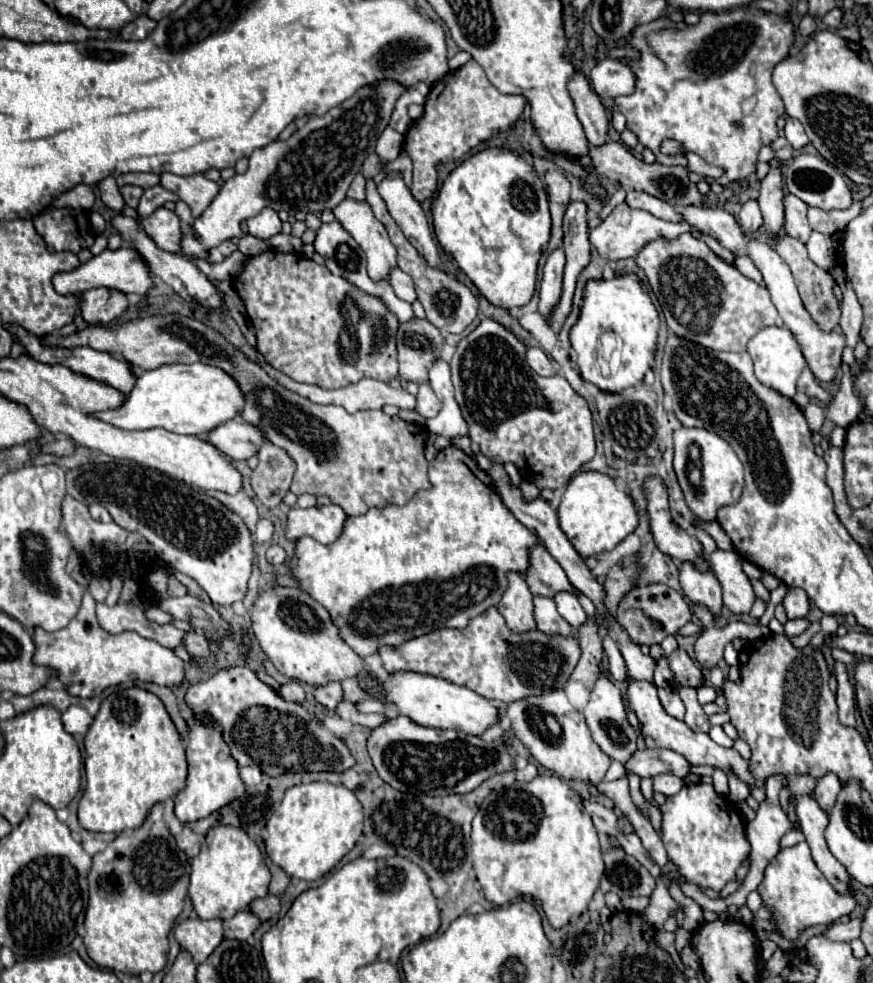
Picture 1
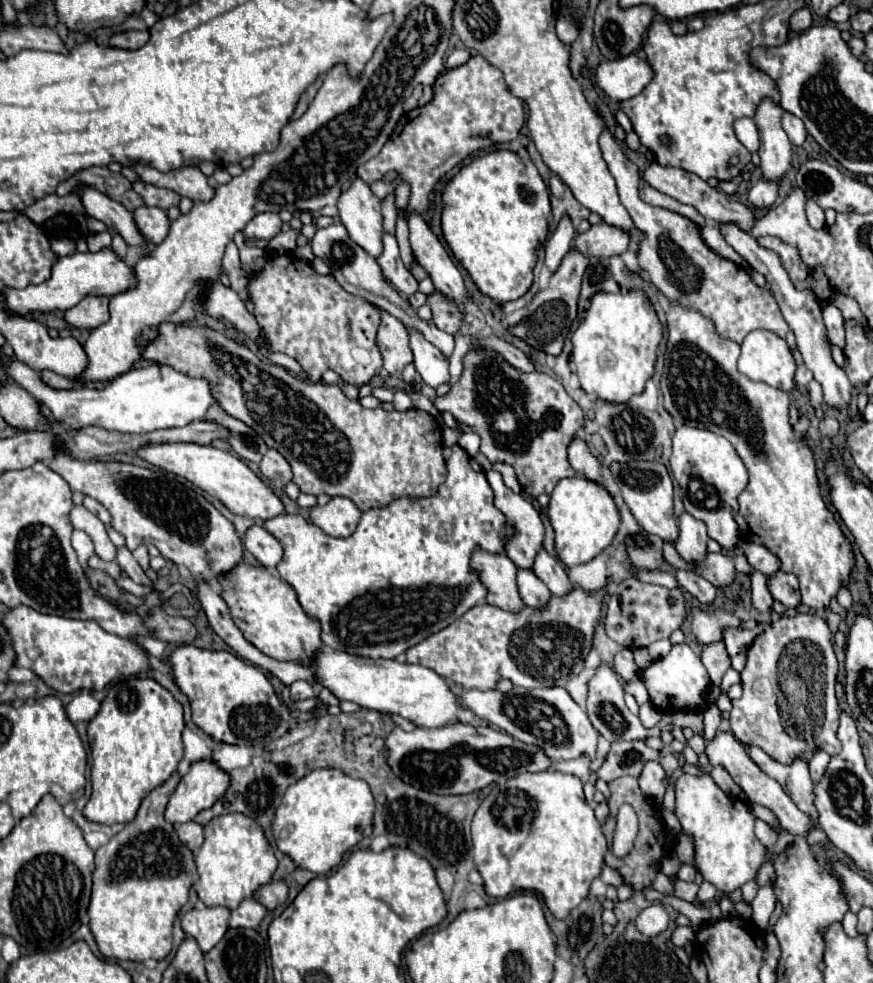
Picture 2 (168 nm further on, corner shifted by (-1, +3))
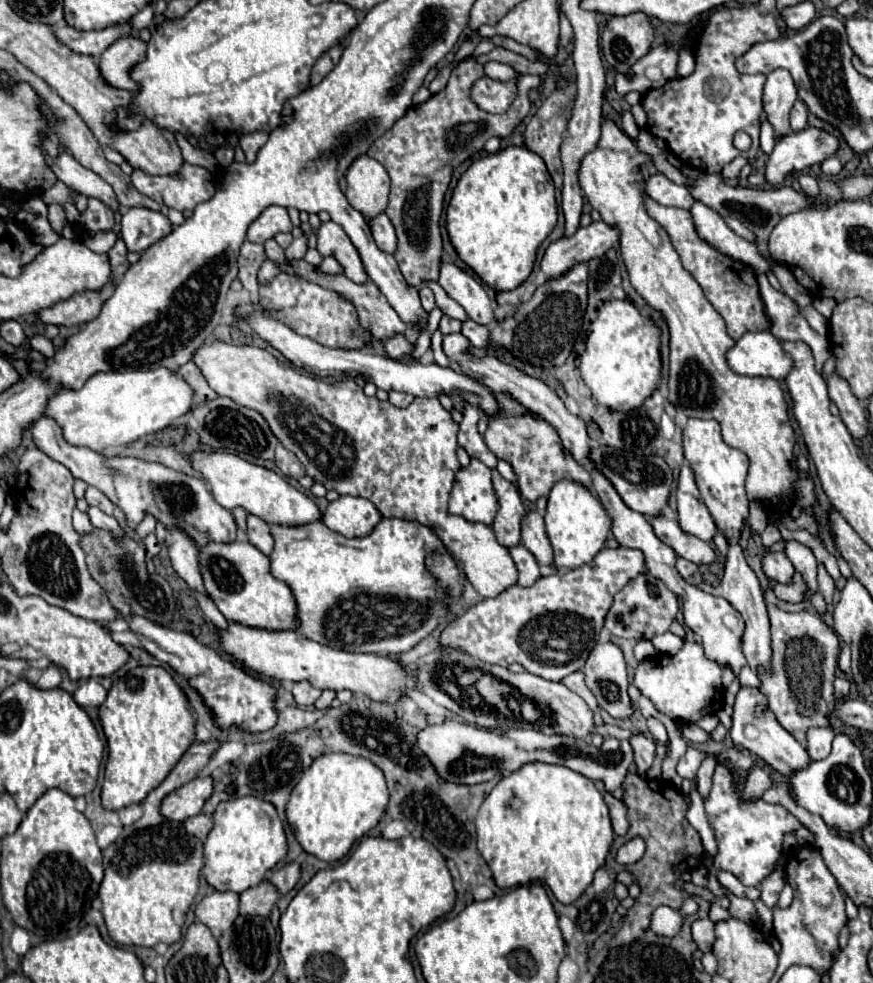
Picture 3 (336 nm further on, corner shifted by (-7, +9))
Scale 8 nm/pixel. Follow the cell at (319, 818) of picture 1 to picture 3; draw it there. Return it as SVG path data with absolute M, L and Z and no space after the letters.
M327 753L317 757L303 773L287 801L287 823L299 845L321 861L335 863L343 859L351 845L367 835L383 817L389 801L383 771L365 757L347 753Z

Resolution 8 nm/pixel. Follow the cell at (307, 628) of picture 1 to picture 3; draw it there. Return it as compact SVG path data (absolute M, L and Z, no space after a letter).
M209 543L199 549L203 581L219 611L235 623L267 631L297 631L297 601L291 587L271 575L271 561L251 543Z

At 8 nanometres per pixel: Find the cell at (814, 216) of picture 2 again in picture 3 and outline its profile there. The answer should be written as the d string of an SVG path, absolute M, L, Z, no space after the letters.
M799 175L797 181L801 183L803 191L805 191L809 197L819 197L819 183L817 183L815 177L811 177L811 175Z

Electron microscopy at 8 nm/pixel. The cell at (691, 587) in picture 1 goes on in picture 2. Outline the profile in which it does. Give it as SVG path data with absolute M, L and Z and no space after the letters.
M681 513L679 521L679 537L675 539L675 549L685 561L701 563L707 553L707 527L699 519L693 519L689 513Z

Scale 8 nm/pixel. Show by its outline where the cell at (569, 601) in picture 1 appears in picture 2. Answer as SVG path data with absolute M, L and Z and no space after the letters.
M545 547L539 549L535 563L533 563L533 573L549 587L549 591L553 595L565 595L571 591L571 583L567 579L567 573L563 569L563 565L551 555L547 553Z

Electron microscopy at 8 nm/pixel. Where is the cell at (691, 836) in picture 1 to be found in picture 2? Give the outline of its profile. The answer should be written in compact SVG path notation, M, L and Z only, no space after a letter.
M683 773L677 781L675 815L683 833L689 833L695 839L695 865L705 881L713 883L721 893L731 893L755 879L757 871L765 863L767 849L753 833L755 815L747 801L725 795L711 775L697 777Z

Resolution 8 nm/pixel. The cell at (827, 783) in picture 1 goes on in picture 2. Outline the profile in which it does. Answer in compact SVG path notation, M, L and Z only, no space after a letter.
M815 751L813 753L813 757L809 759L809 771L811 771L811 779L813 781L819 781L821 779L821 775L823 775L823 771L827 769L827 765L829 765L829 755L825 753L825 751Z

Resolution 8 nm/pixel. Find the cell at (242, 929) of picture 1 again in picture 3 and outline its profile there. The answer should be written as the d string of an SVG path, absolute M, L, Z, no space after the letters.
M263 881L257 887L251 887L247 891L241 893L241 901L239 901L239 913L241 915L261 915L261 917L269 917L275 901L279 899L277 889L269 883Z

